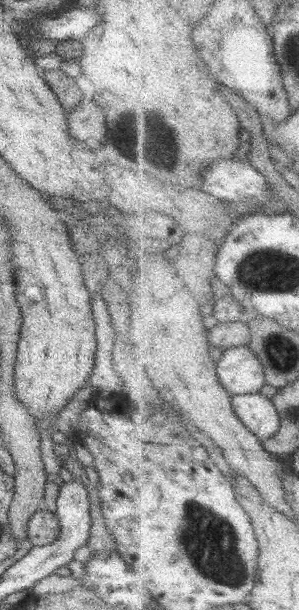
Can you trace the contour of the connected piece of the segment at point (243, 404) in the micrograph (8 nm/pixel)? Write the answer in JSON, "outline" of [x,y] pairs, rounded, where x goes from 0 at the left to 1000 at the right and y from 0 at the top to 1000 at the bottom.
{"outline":[[[860,646],[793,648],[783,667],[806,689],[886,723],[940,705],[946,690],[936,670],[910,652]]]}

